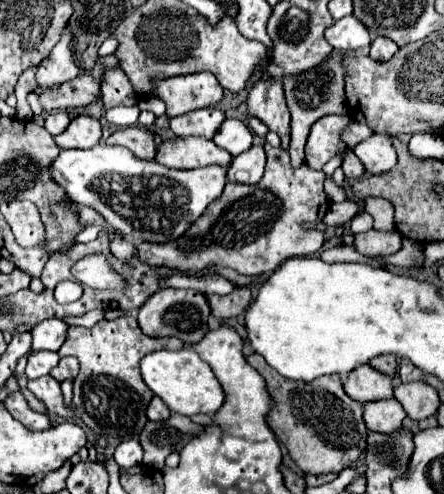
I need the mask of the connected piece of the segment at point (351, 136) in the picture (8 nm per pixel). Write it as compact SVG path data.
M353 122L349 126L349 130L343 134L343 140L347 142L349 148L355 148L361 140L367 140L367 136L371 136L371 134L373 134L373 130L369 126L359 124L359 122Z

